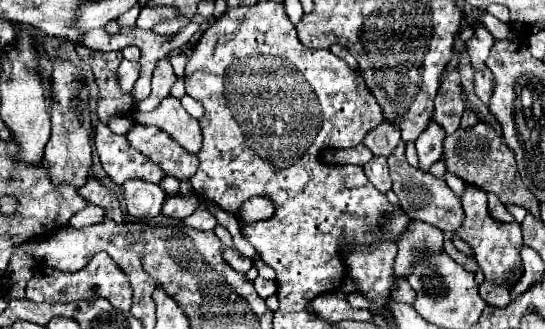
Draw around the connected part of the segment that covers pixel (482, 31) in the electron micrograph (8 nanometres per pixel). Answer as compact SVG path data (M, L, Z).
M476 22L474 36L466 42L466 50L468 50L470 60L472 60L472 64L474 64L476 70L478 70L478 68L484 68L484 58L488 58L492 44L494 44L492 34L484 28L484 24Z

